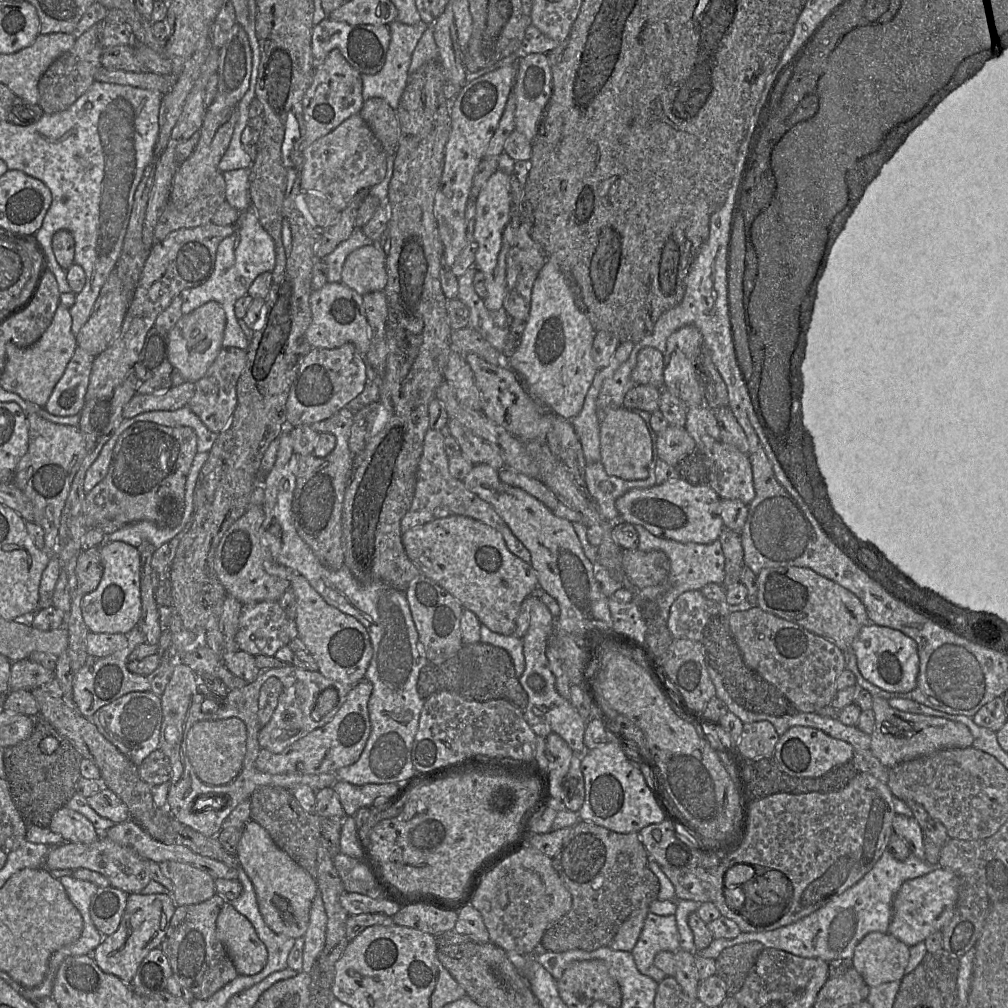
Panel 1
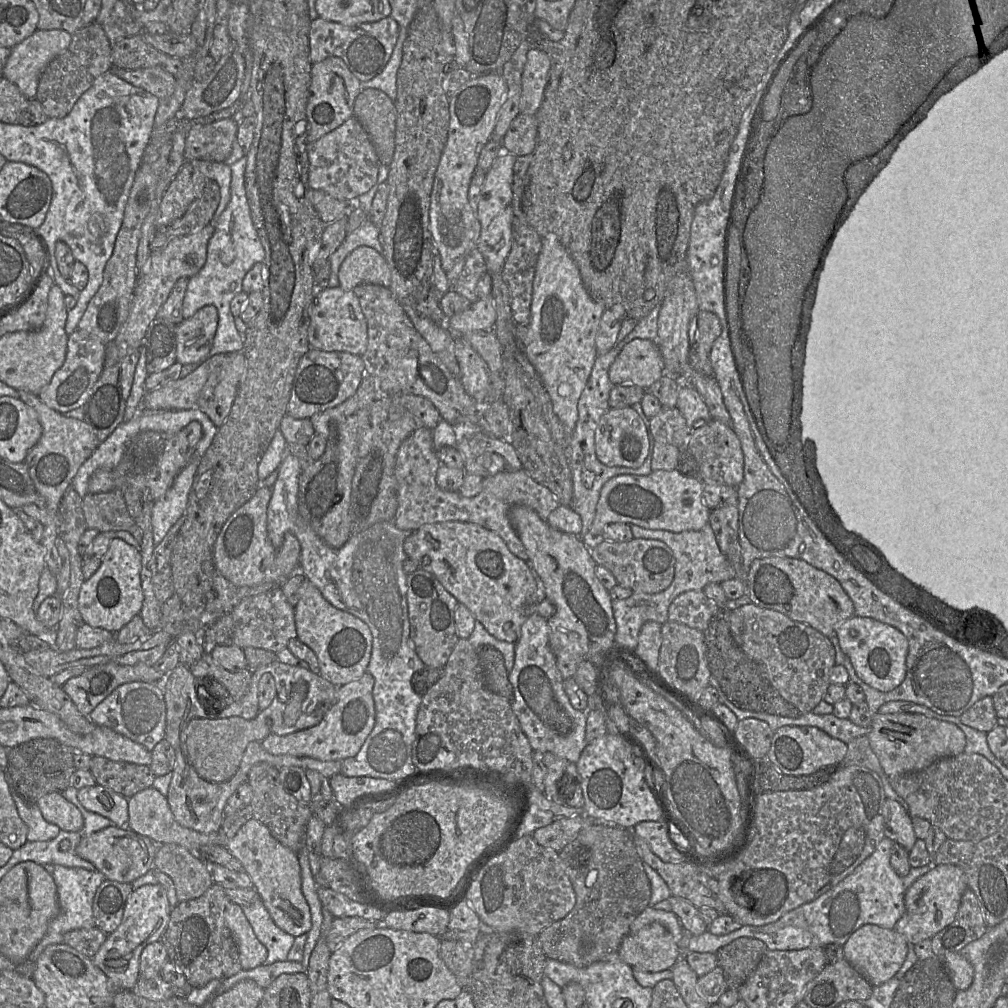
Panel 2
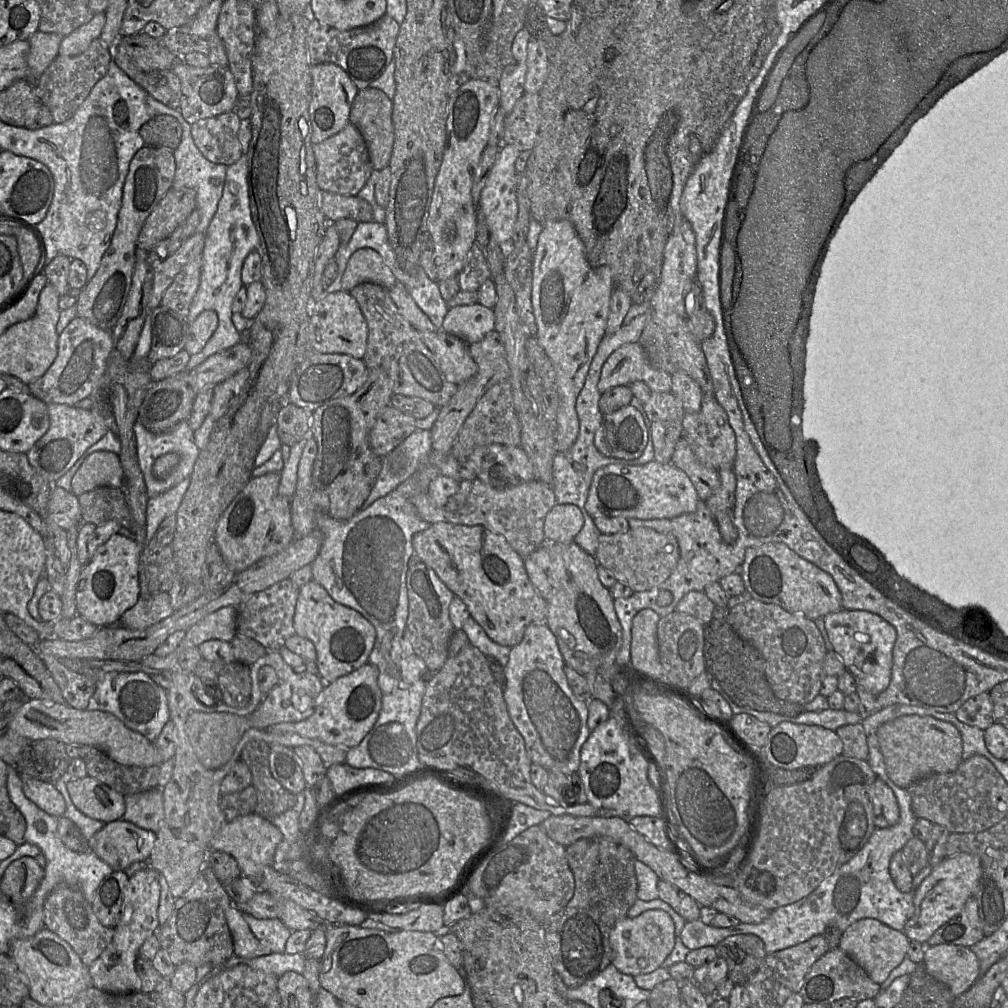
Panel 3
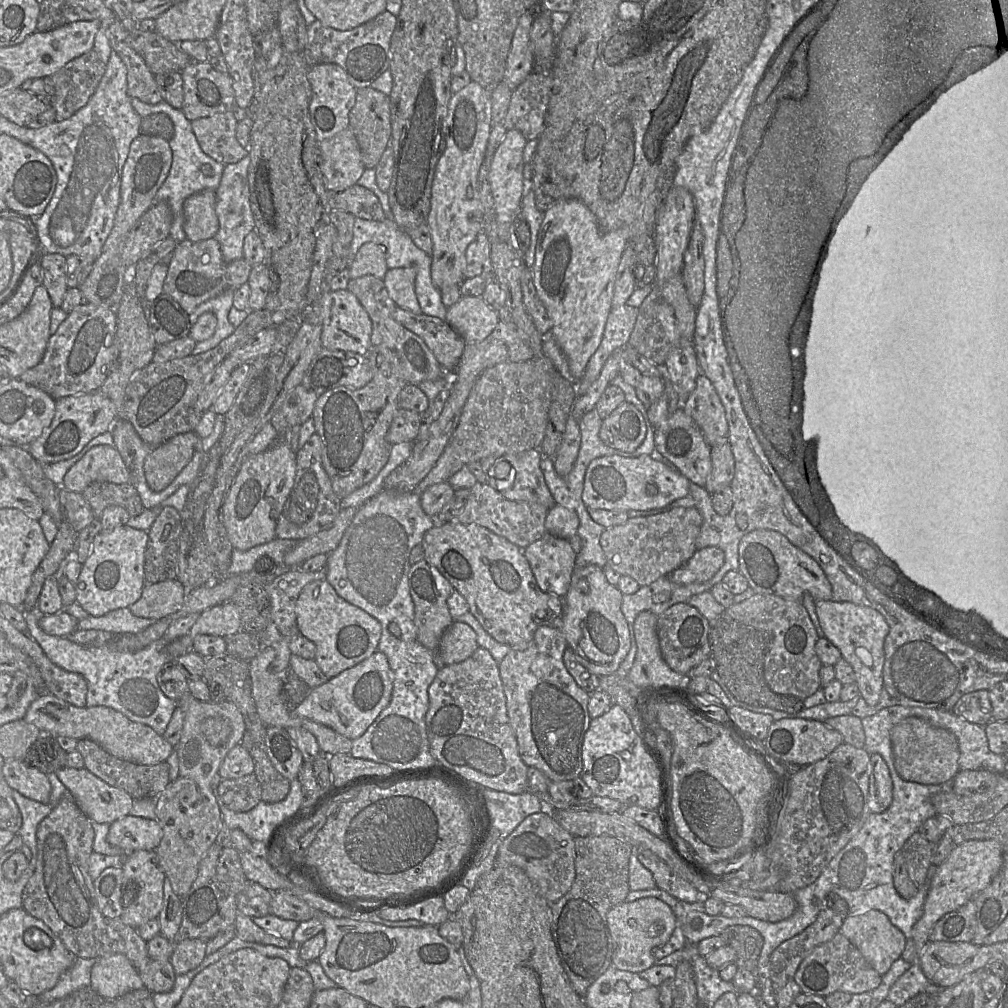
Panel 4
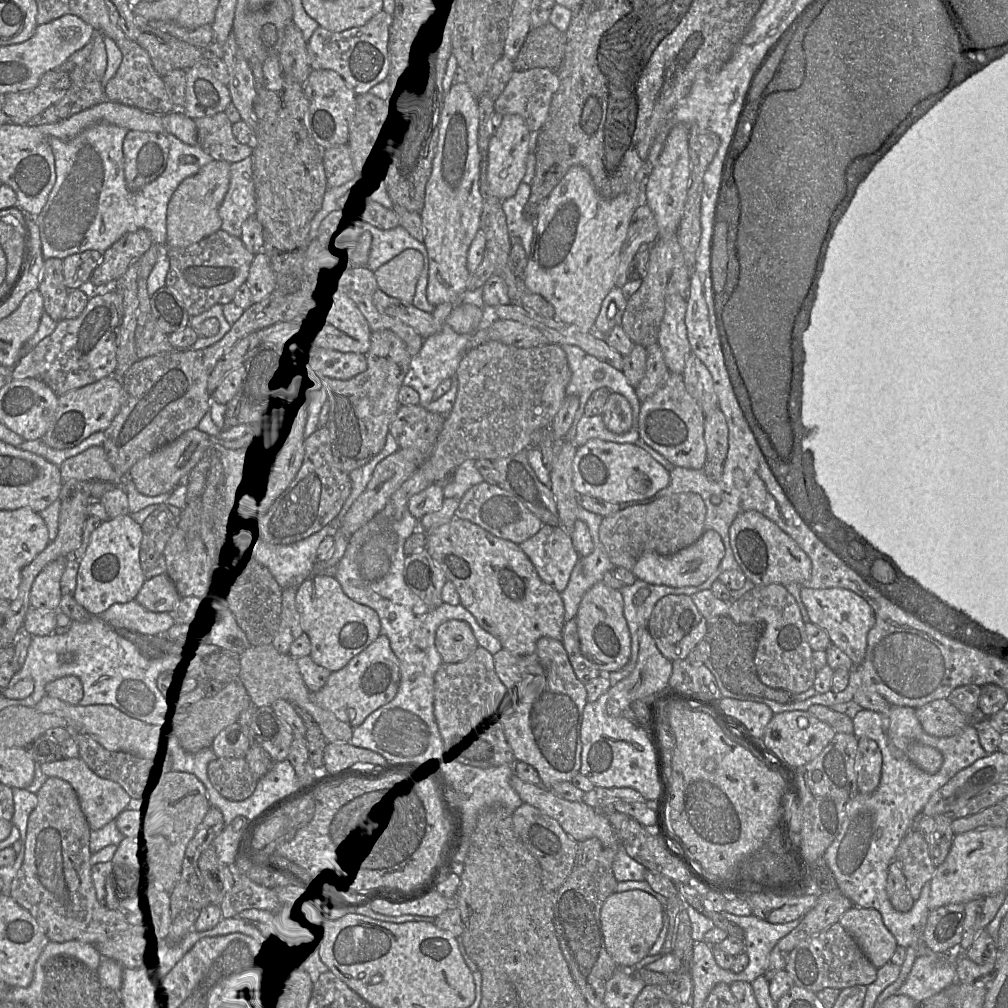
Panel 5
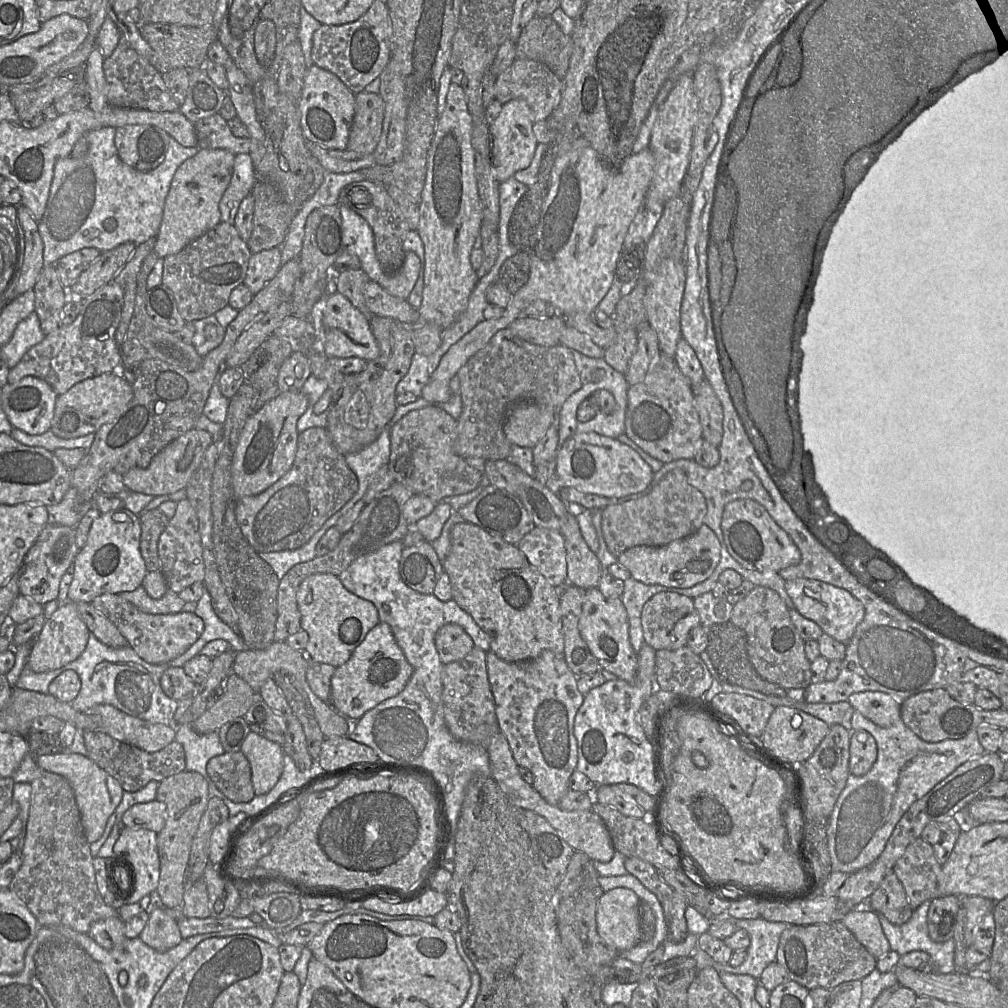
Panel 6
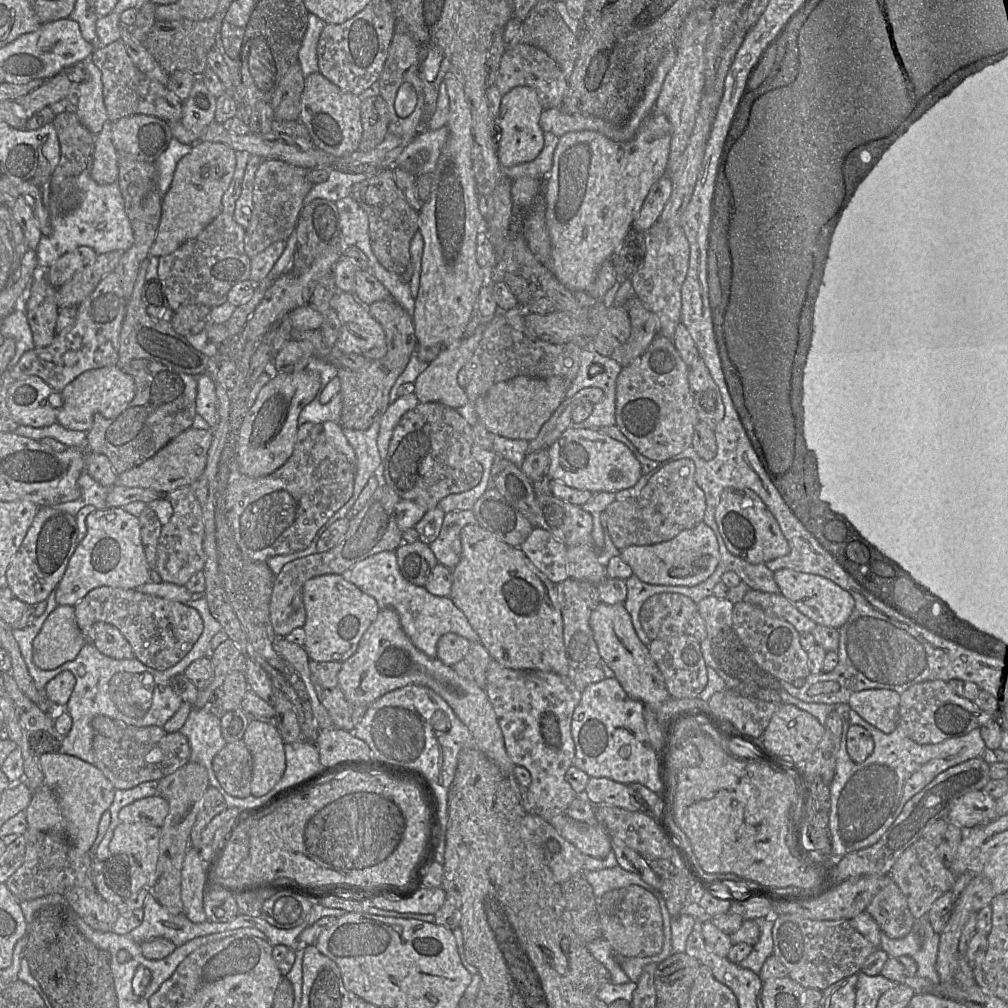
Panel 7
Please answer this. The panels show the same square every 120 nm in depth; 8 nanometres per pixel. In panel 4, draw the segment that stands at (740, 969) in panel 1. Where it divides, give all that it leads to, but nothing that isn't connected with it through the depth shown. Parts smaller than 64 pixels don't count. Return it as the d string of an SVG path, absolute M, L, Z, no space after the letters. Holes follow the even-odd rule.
M733 925L725 928L720 936L725 945L735 951L737 968L745 969L757 975L758 959L763 947L763 938L758 931L745 925Z

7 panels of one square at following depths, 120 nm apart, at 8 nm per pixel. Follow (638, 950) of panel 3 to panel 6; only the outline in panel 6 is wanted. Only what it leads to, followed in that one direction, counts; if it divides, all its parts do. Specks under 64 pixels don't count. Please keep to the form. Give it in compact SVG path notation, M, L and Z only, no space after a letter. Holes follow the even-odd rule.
M629 888L605 891L597 904L596 926L600 937L618 952L629 950L641 941L640 898Z

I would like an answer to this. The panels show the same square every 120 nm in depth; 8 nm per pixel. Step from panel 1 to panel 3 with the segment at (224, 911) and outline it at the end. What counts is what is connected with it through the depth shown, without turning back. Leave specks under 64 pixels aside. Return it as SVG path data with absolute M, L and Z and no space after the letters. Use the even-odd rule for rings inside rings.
M231 905L226 910L226 920L234 943L234 954L247 959L271 954L253 934L237 906Z

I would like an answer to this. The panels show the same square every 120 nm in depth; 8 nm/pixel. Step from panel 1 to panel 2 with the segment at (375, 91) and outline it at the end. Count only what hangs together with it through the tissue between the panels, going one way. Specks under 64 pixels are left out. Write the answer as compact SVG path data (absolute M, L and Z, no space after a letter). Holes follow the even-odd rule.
M400 28L396 45L385 68L373 79L361 82L361 91L368 88L379 89L395 102L397 94L397 73L401 65L403 45L407 34L407 28Z

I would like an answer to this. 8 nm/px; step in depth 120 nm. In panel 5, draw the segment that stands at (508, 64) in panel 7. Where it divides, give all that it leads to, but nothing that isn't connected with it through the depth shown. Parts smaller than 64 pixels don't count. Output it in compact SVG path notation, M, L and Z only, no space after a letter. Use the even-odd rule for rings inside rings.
M548 68L514 70L510 81L495 100L495 111L501 115L520 115L531 132L539 132L546 123L553 96L560 84L558 73Z

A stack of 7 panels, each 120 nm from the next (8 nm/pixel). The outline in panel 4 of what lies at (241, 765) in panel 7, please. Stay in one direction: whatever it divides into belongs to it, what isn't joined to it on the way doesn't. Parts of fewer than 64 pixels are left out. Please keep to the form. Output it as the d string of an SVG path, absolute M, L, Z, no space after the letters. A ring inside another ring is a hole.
M254 773L236 779L220 779L217 792L224 805L234 812L247 812L261 801L261 786Z

